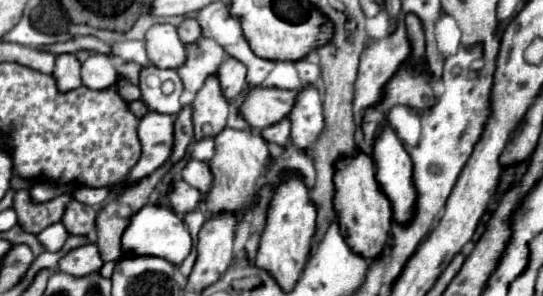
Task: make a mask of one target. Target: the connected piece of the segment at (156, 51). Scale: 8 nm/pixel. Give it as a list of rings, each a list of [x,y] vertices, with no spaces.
[[[154,24],[152,28],[148,28],[144,36],[144,44],[146,44],[146,54],[154,66],[176,68],[176,64],[184,64],[184,44],[180,42],[178,32],[172,24]]]

